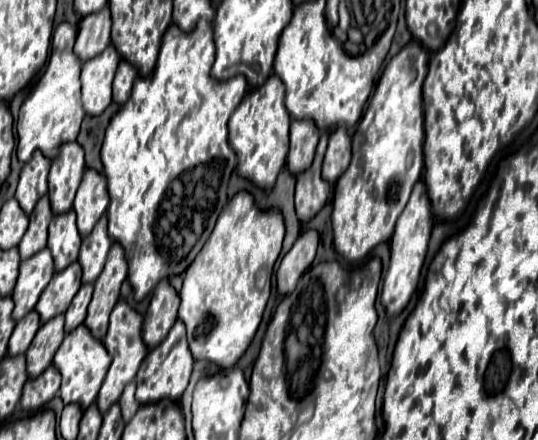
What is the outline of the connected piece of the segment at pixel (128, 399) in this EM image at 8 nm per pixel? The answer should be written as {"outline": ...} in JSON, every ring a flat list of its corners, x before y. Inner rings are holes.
{"outline":[[130,382,130,384,124,388,124,392,122,392,120,400,118,400,118,404,120,404,120,408,122,408,122,418,124,418,124,422,128,422,128,420,136,414,136,410,140,408,140,404,138,404,136,398,134,398,134,392,136,392,136,382]]}

